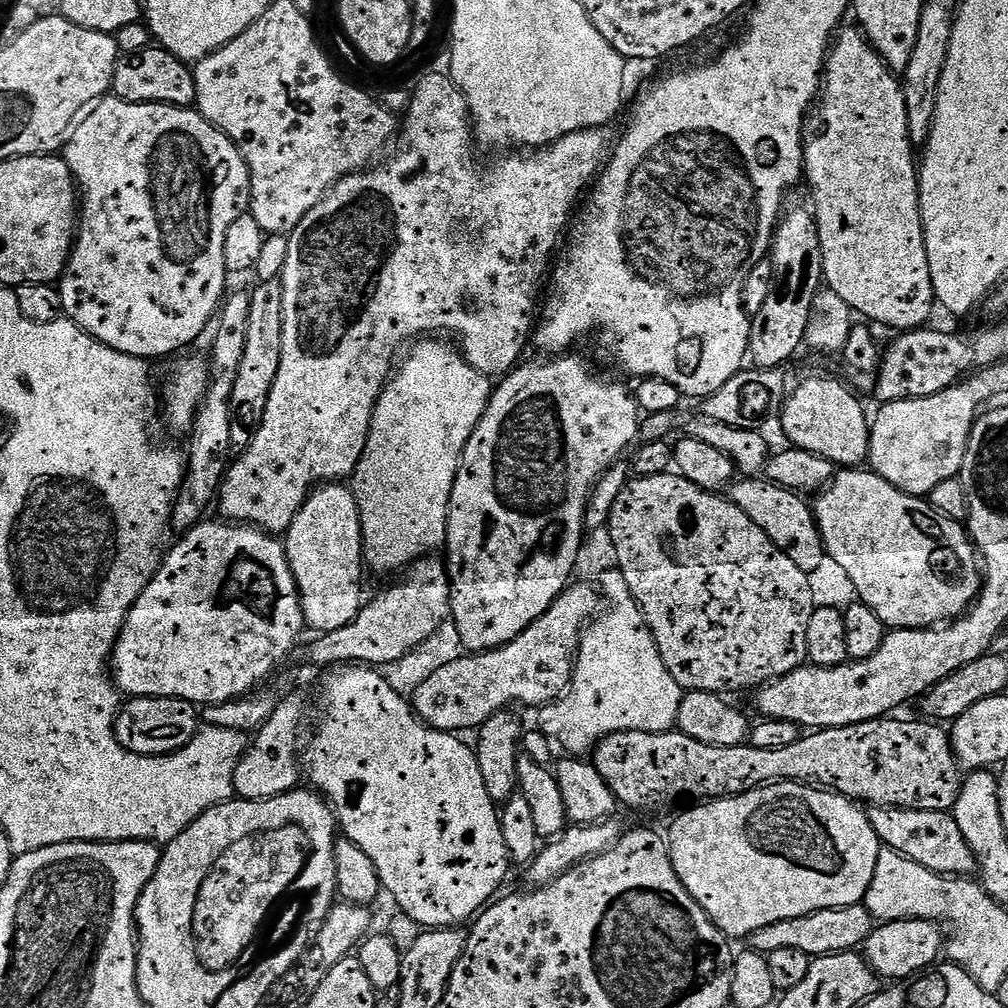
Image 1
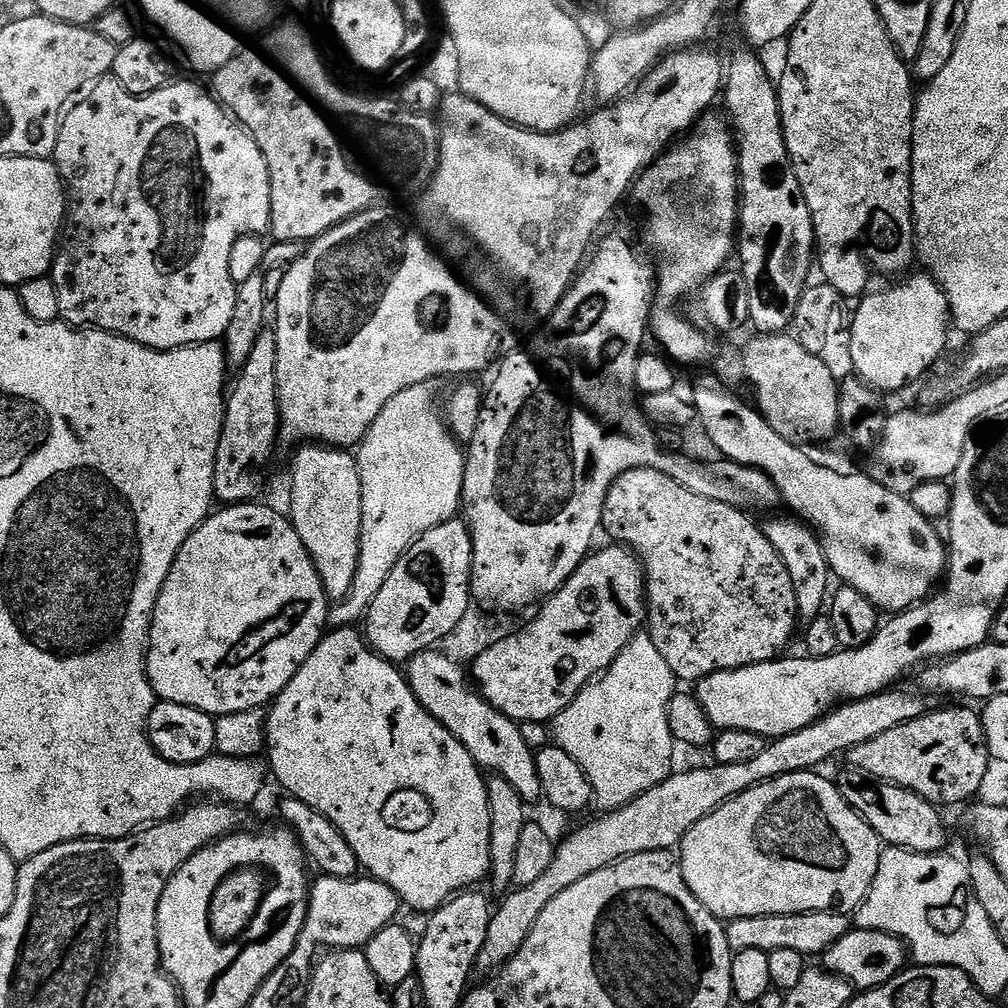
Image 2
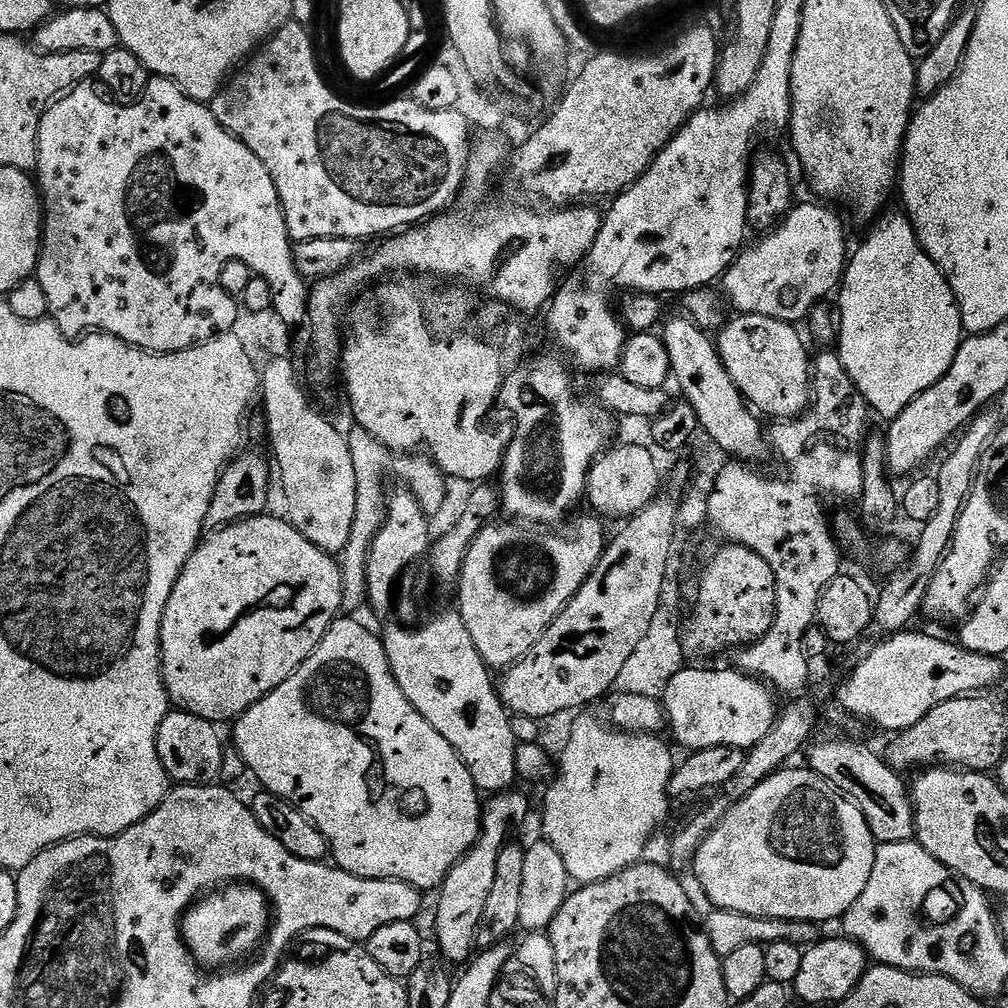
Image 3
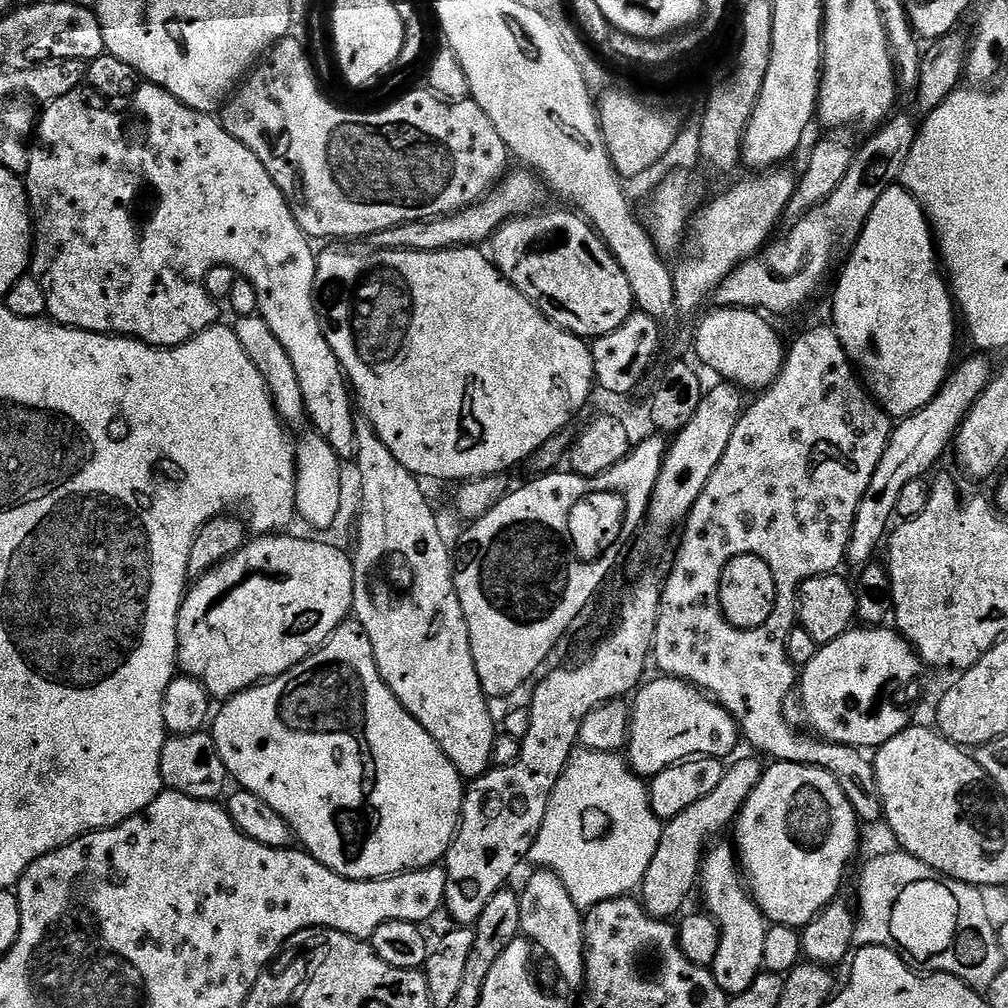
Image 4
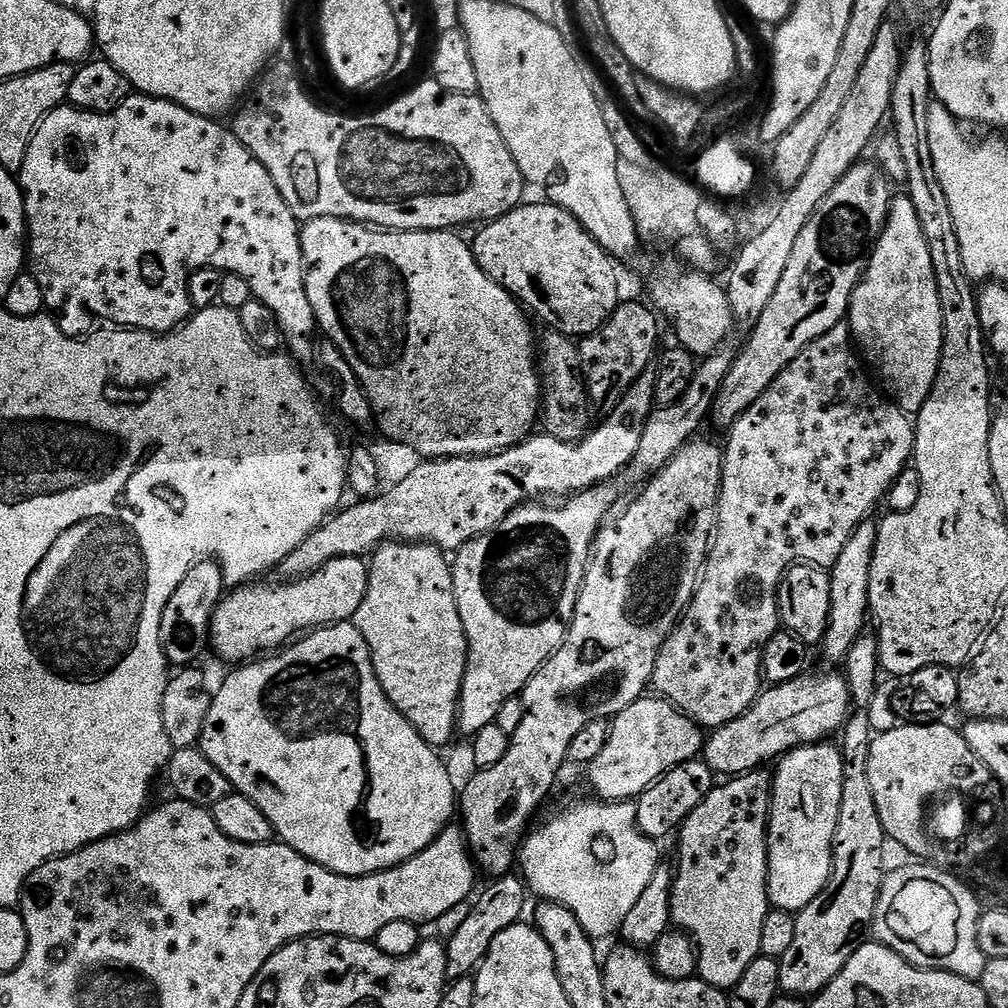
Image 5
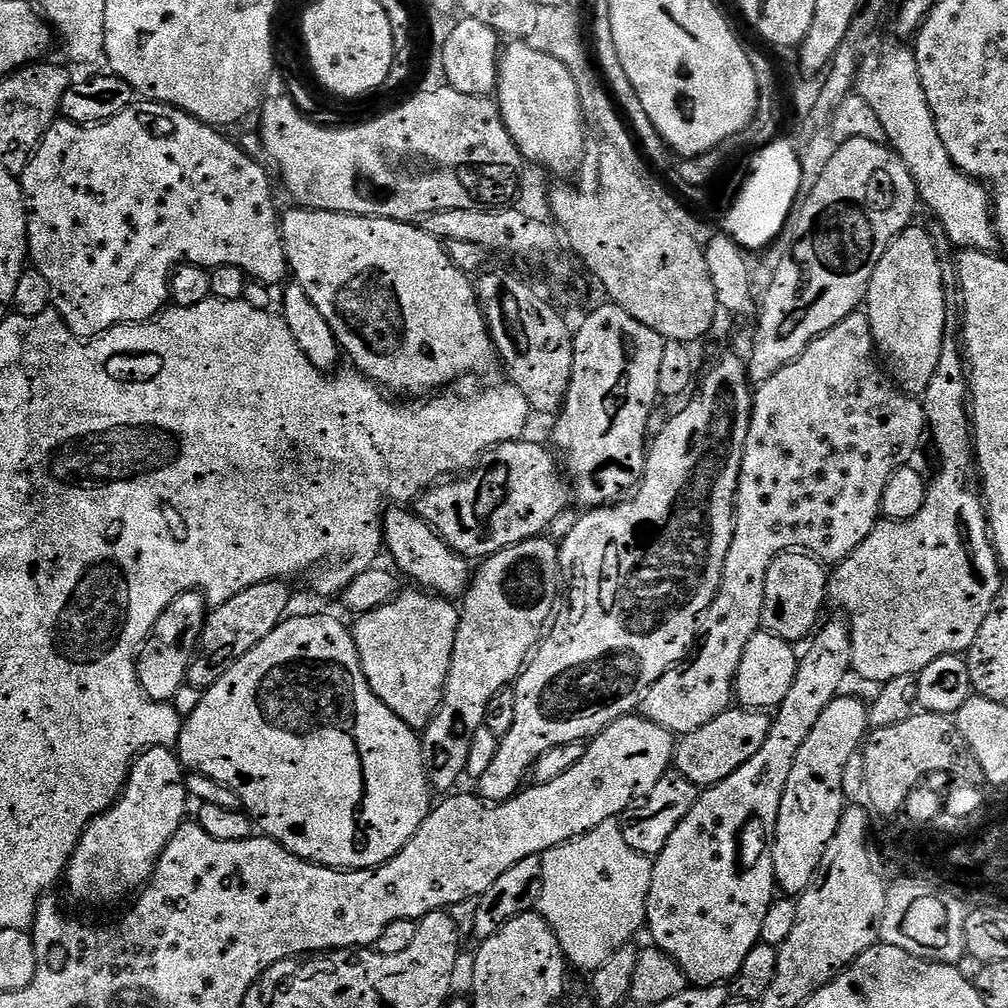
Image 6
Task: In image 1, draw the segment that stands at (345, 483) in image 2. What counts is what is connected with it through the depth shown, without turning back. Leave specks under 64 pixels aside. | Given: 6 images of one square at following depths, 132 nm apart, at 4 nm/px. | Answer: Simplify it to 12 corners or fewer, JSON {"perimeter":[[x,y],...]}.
{"perimeter":[[351,487],[313,488],[283,546],[313,633],[365,599]]}

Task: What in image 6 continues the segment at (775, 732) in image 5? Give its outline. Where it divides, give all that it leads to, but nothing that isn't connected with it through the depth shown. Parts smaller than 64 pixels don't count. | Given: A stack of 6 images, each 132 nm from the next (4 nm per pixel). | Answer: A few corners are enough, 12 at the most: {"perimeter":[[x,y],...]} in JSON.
{"perimeter":[[733,706],[676,740],[701,790],[762,750],[772,716]]}

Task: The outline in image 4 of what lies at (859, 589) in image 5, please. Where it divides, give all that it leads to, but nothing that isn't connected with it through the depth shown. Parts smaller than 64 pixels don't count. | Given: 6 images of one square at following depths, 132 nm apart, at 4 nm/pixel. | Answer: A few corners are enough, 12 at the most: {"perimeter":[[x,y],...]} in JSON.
{"perimeter":[[975,355],[903,417],[858,502],[846,557],[881,551],[898,494],[949,451],[992,381]]}

